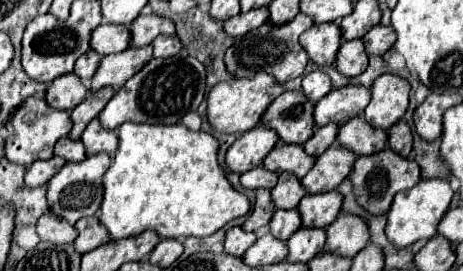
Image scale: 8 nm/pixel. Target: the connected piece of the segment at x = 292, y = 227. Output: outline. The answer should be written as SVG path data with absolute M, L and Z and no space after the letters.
M291 208L291 210L275 210L271 222L269 222L271 234L279 240L287 240L293 232L297 232L301 228L299 222L299 210Z

